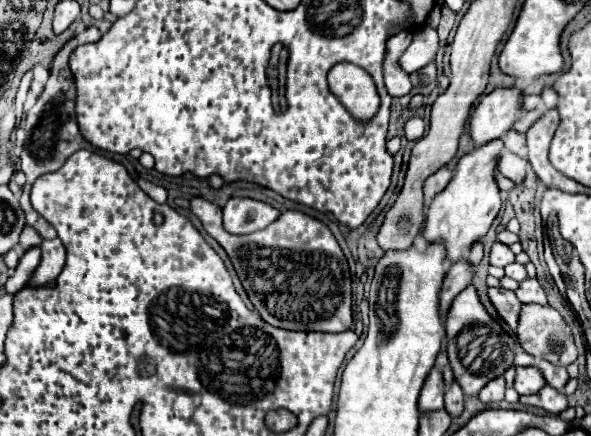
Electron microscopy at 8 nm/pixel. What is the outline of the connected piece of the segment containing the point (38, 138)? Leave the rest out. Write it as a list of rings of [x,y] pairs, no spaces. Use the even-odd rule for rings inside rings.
[[[90,26],[86,28],[82,34],[74,36],[54,58],[52,62],[52,68],[50,68],[50,80],[42,92],[42,96],[38,98],[38,102],[34,104],[34,108],[28,112],[28,120],[24,120],[24,126],[26,126],[26,142],[24,142],[24,152],[20,156],[20,168],[24,170],[26,174],[26,184],[22,188],[22,196],[20,196],[20,206],[26,214],[26,224],[32,226],[44,240],[52,240],[56,238],[56,230],[40,216],[36,216],[36,212],[32,212],[32,204],[30,204],[30,188],[34,184],[34,180],[42,174],[46,174],[46,160],[58,160],[58,164],[64,164],[66,158],[80,150],[80,148],[90,148],[88,142],[82,138],[80,132],[76,132],[76,126],[74,126],[74,90],[76,90],[76,84],[72,80],[72,72],[68,70],[68,56],[72,54],[72,50],[80,44],[88,44],[88,42],[98,42],[100,40],[100,30]],[[58,144],[60,144],[60,150],[58,150]],[[60,152],[60,154],[56,154]]]

